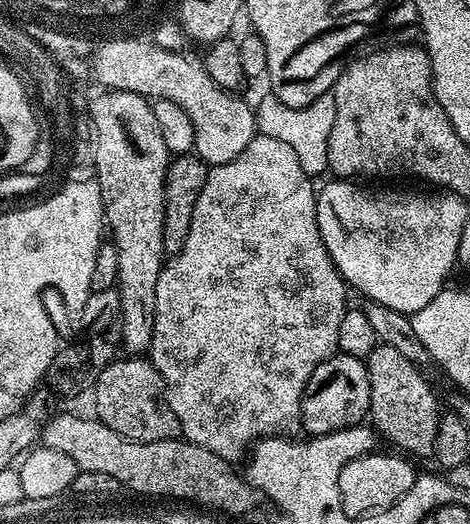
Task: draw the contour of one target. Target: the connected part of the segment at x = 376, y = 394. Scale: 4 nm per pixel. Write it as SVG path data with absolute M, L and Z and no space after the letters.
M377 342L376 348L369 353L366 362L368 364L368 376L370 377L370 409L368 414L371 426L377 436L381 440L389 439L396 446L393 448L399 449L405 456L431 456L436 450L438 421L442 414L442 408L440 408L439 401L436 400L435 393L432 392L431 385L424 380L425 372L406 357L402 357L402 353L398 353L398 349L382 342Z

